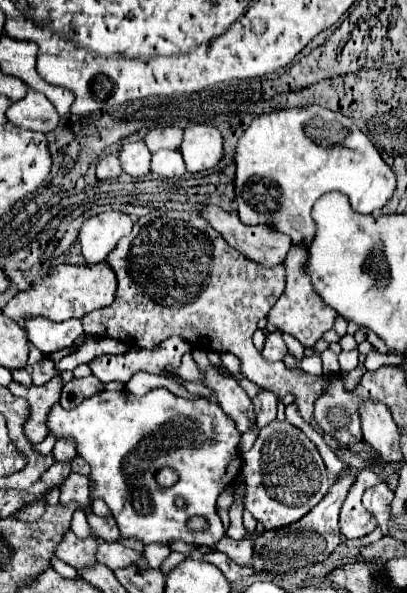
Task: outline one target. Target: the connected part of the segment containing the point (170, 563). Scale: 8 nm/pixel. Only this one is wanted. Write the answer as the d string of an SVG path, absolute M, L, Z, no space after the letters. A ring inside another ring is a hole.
M175 551L173 555L169 555L169 557L165 559L165 563L163 563L161 571L163 571L165 575L169 575L169 573L171 573L171 571L173 571L173 569L175 569L175 567L181 563L181 561L185 561L185 559L187 559L187 557L185 557L183 553L177 553L177 551Z

